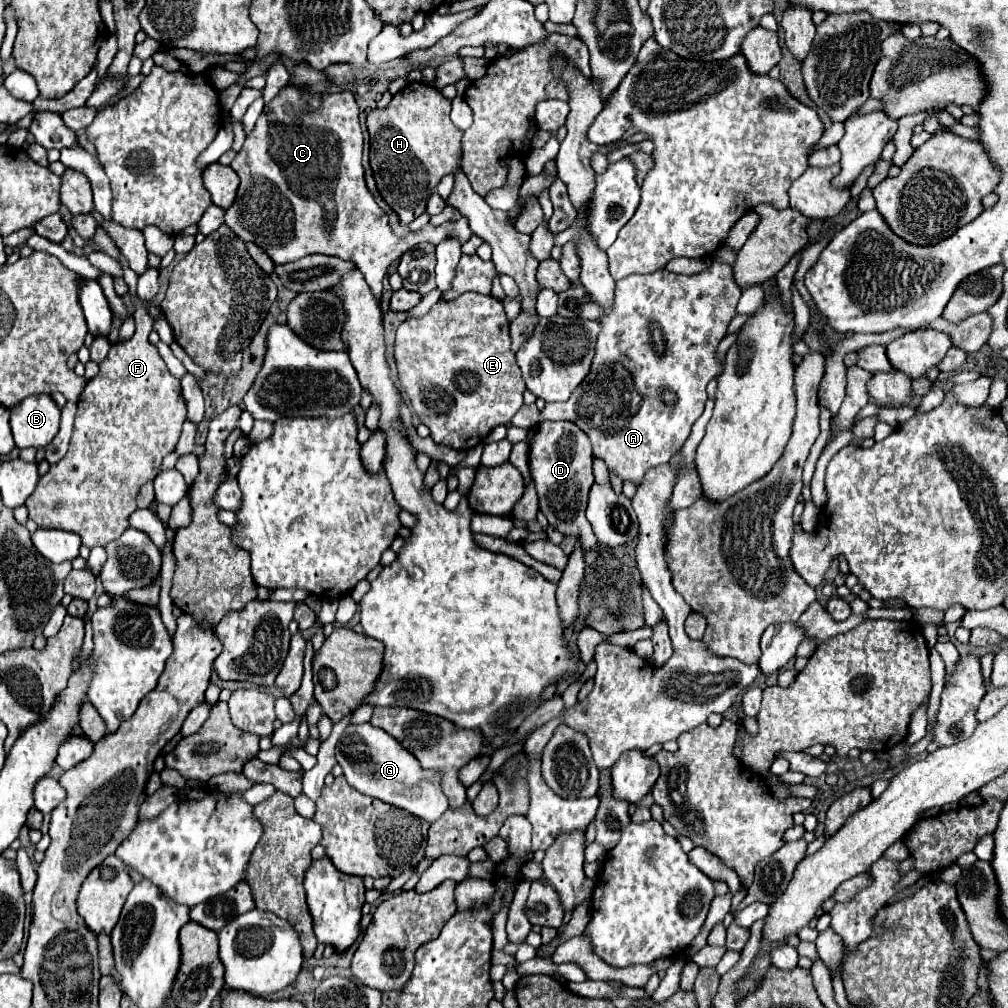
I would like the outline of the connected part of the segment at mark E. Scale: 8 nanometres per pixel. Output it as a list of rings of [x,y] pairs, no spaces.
[[[466,292],[456,300],[436,302],[426,316],[406,318],[396,330],[394,358],[400,384],[410,398],[412,410],[422,420],[422,424],[430,428],[430,438],[436,444],[454,450],[470,450],[476,444],[482,444],[496,426],[506,426],[522,406],[526,384],[520,376],[516,356],[510,350],[508,318],[504,314],[504,306],[494,296]]]

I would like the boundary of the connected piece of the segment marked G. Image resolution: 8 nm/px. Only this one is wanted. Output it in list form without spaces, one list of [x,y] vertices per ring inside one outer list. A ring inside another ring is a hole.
[[[370,724],[348,726],[336,746],[336,760],[342,766],[348,784],[370,798],[378,798],[428,822],[436,822],[448,810],[448,800],[440,784],[440,772],[422,768],[412,752],[380,728]]]

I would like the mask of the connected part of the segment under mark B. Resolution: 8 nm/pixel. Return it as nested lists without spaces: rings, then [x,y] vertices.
[[[28,396],[10,412],[10,428],[16,448],[44,448],[60,426],[60,408],[50,396]]]

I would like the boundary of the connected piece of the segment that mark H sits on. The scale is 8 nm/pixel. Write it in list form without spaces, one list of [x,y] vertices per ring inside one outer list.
[[[412,82],[400,94],[396,94],[388,108],[372,110],[366,118],[370,134],[370,166],[374,172],[376,188],[386,204],[398,214],[400,224],[410,224],[414,218],[424,214],[430,194],[446,174],[456,174],[462,168],[462,130],[450,120],[450,100],[440,90],[426,82]]]

